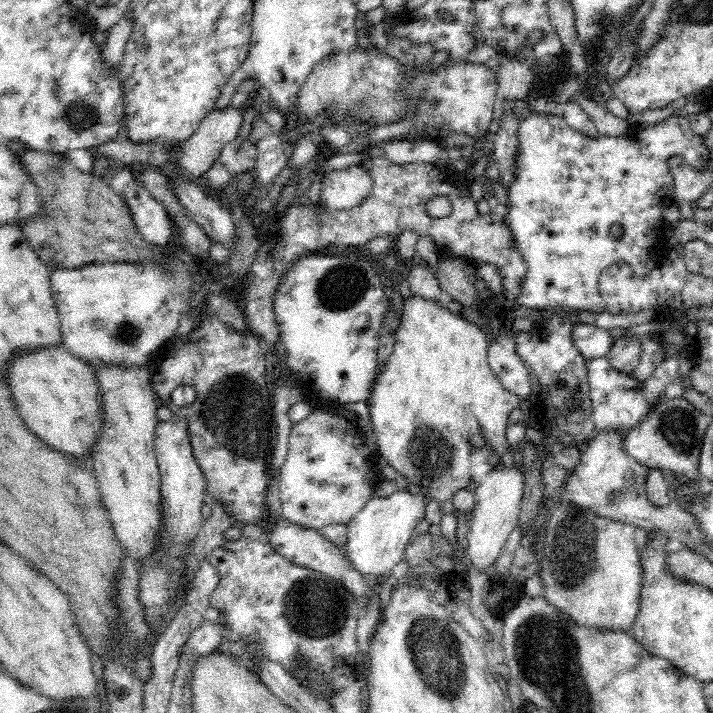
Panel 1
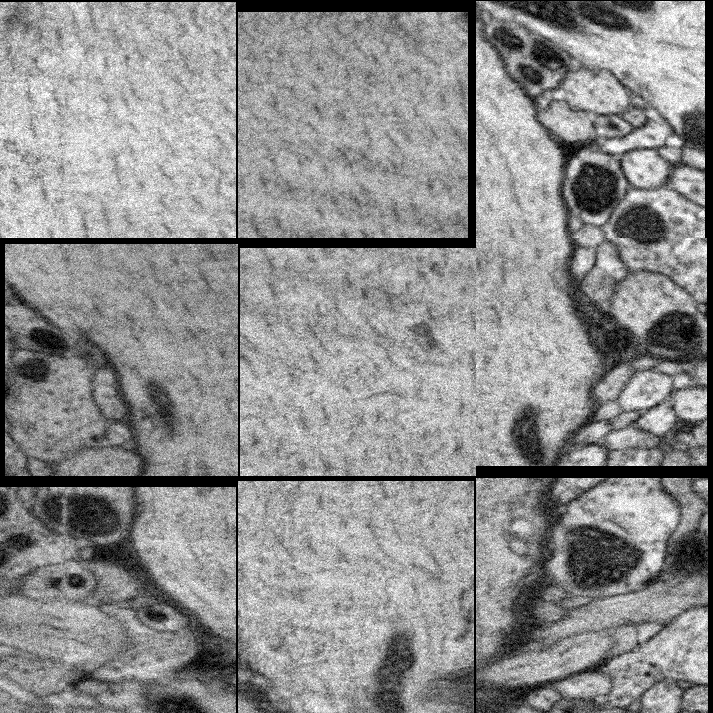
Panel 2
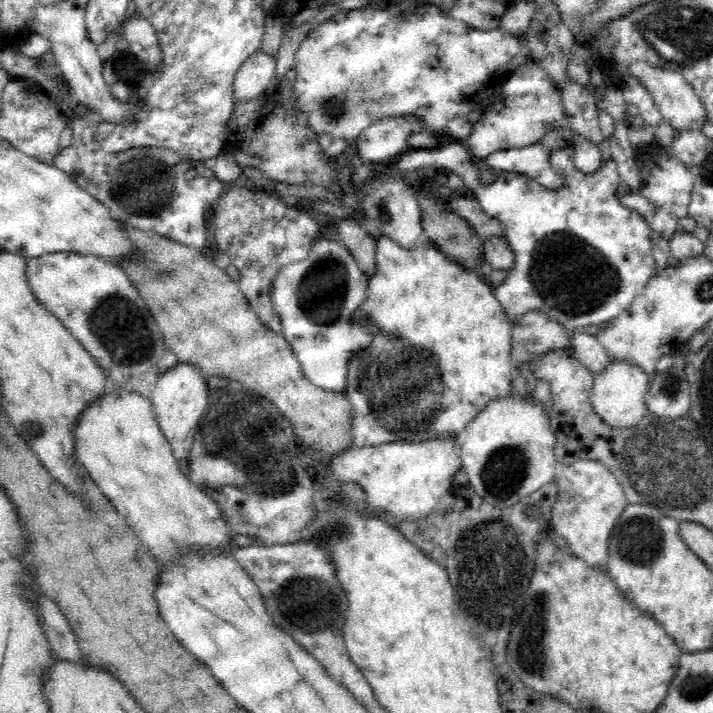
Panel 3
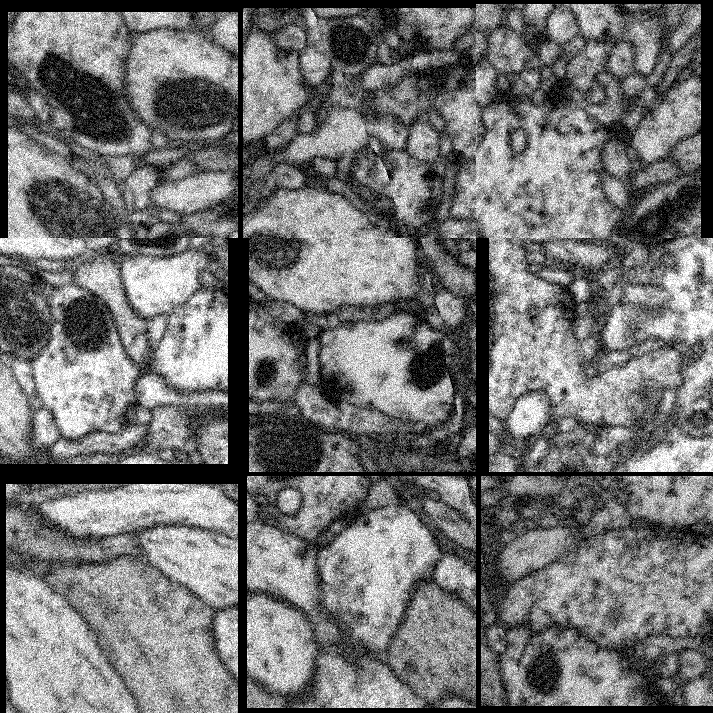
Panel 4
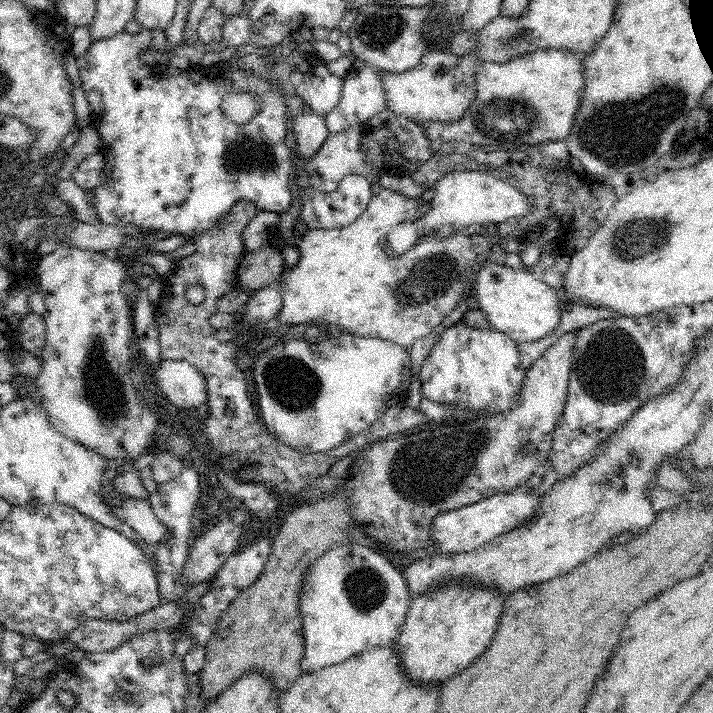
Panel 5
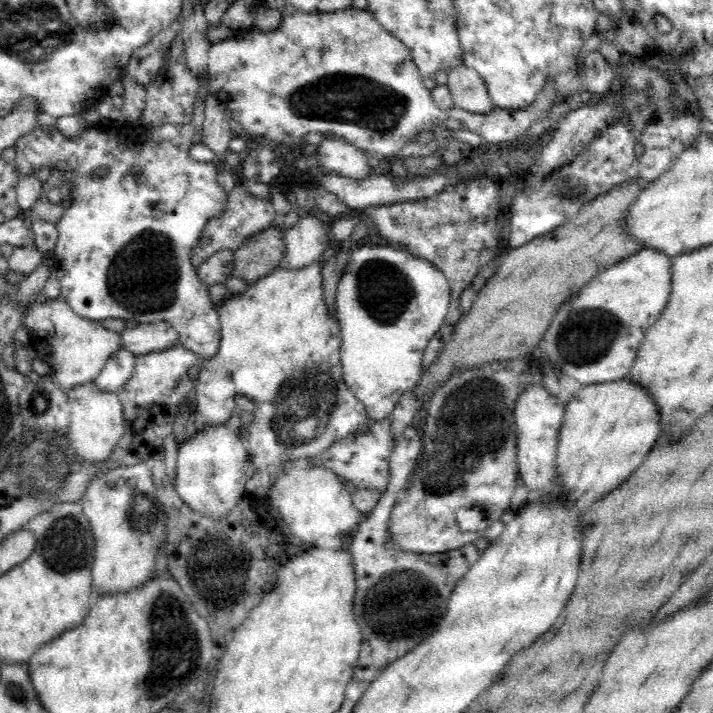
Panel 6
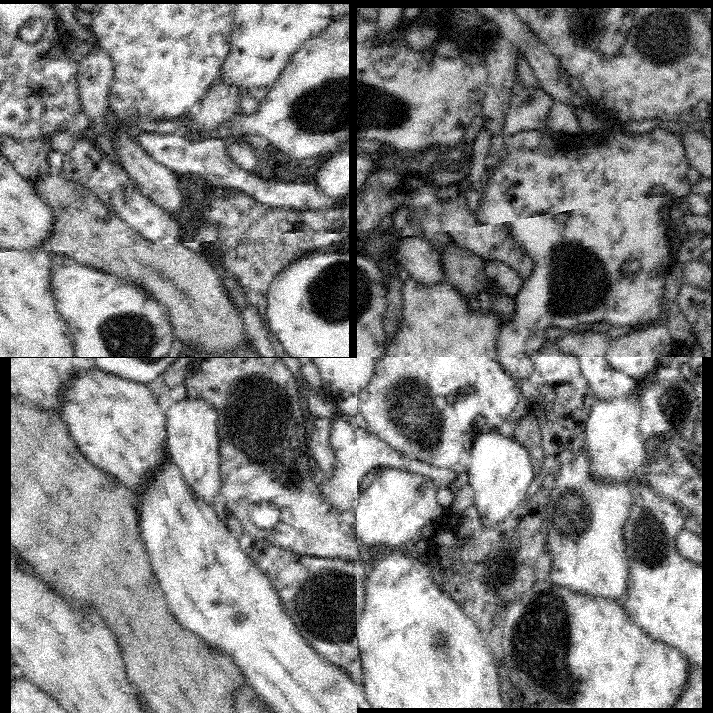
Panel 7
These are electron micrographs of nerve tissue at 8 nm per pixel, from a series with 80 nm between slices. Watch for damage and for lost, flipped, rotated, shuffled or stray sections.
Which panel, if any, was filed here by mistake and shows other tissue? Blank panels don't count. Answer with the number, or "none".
2

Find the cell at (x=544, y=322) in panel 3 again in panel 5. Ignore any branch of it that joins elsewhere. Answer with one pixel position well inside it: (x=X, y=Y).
(x=311, y=130)

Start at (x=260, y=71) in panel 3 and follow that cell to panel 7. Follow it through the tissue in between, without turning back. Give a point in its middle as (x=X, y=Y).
(x=221, y=102)

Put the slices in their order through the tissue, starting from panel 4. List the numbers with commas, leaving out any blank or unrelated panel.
4, 1, 5, 7, 6, 3

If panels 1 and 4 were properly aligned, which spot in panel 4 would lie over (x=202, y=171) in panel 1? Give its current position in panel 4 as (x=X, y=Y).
(x=518, y=547)

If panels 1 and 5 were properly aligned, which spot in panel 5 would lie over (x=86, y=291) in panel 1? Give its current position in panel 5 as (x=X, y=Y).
(x=326, y=633)

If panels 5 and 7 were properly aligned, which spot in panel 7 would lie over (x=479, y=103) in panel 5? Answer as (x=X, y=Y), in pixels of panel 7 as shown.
(x=592, y=504)

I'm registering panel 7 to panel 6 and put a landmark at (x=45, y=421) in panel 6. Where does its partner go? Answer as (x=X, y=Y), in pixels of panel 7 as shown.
(x=667, y=414)

